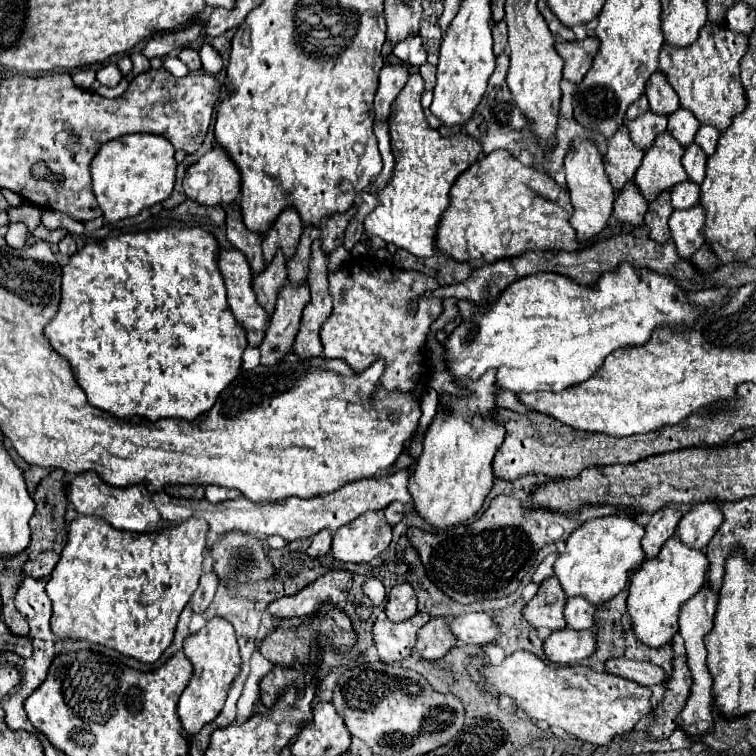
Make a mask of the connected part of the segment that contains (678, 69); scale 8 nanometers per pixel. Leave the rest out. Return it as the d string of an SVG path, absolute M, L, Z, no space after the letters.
M707 22L703 32L699 32L699 40L695 40L691 48L671 48L671 44L663 44L659 70L675 88L683 108L691 110L701 124L713 124L723 132L731 126L731 118L747 106L747 98L739 82L739 62L747 52L747 46L749 36L729 32L725 24Z

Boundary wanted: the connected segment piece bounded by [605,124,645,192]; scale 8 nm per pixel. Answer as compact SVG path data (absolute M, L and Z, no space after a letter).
M619 126L617 132L607 138L607 154L605 154L605 172L615 188L619 192L625 182L629 182L635 176L635 170L639 168L645 152L641 148L635 148L627 126Z

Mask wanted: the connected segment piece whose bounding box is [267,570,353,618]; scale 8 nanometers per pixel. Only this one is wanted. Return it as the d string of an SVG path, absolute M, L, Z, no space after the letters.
M331 570L315 582L307 584L293 596L279 598L267 604L267 612L277 618L293 618L293 616L311 616L319 612L321 604L329 602L333 606L345 606L349 590L353 586L353 574L347 570Z

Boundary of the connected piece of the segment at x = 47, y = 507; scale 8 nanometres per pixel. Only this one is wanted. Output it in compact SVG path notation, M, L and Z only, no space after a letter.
M51 470L37 486L33 500L37 504L35 514L31 518L31 544L27 548L29 552L29 562L23 568L23 574L33 576L33 578L43 578L49 576L59 562L61 550L67 544L67 530L65 530L65 508L67 508L67 494L65 494L65 472L63 470Z

